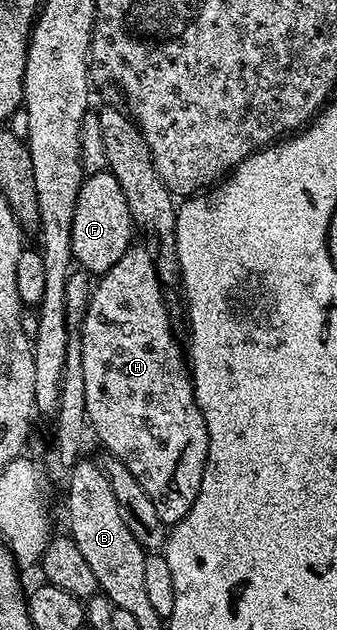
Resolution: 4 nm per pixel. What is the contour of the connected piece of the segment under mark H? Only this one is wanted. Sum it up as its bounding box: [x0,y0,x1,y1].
[82,247,210,527]

